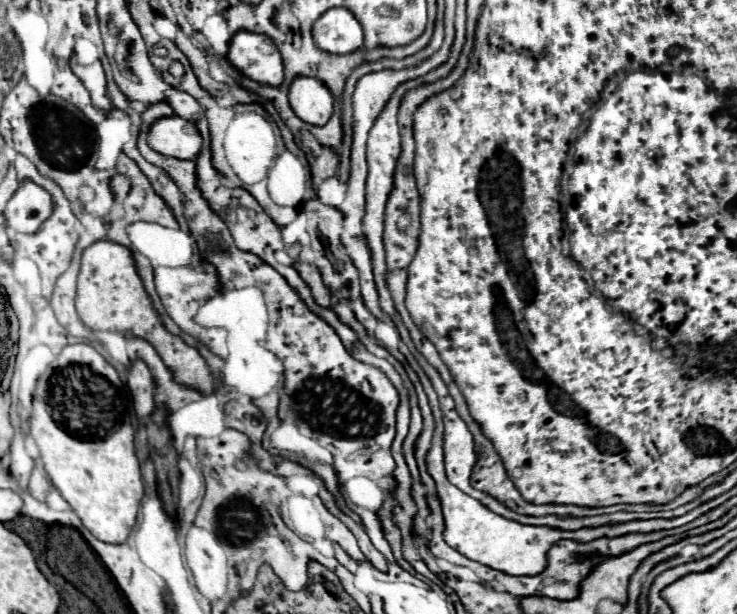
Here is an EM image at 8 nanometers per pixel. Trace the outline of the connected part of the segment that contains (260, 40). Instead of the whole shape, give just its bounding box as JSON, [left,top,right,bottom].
[228,30,282,86]

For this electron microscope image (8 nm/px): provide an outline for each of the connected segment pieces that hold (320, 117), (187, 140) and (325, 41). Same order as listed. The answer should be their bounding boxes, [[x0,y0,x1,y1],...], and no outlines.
[[290,76,332,126],[148,116,202,160],[312,8,362,54]]

